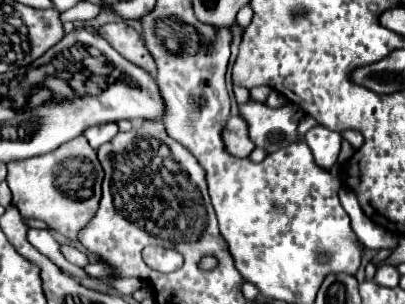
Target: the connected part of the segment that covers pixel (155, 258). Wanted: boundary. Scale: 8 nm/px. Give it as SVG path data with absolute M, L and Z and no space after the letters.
M145 247L143 249L143 259L145 263L161 273L175 271L183 265L183 257L175 249L163 249L163 247Z

